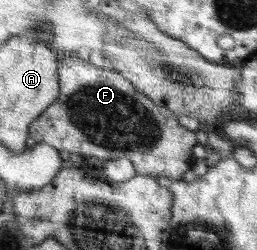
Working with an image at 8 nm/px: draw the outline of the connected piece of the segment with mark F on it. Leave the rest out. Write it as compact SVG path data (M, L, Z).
M75 55L73 56L63 56L58 62L57 76L59 78L60 94L59 98L55 99L51 106L48 106L44 112L30 125L31 131L29 132L29 137L36 140L38 143L45 143L53 146L58 151L67 150L67 152L75 152L75 154L80 154L84 158L89 158L92 156L97 157L101 161L108 161L111 159L119 159L121 156L128 158L137 173L142 175L151 175L152 177L166 176L167 178L172 178L173 180L181 180L183 174L187 170L191 169L196 159L193 156L193 147L198 144L196 139L196 134L180 126L176 120L175 115L171 114L170 110L166 108L159 108L151 99L147 99L147 96L139 93L127 78L121 76L119 72L115 70L103 70L103 68L98 68L91 62L85 62L85 60L80 60Z

